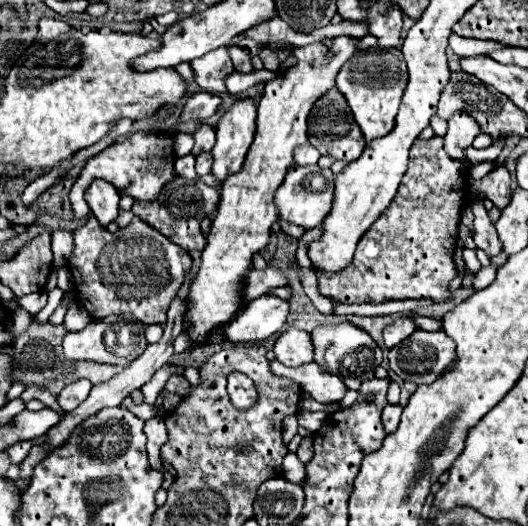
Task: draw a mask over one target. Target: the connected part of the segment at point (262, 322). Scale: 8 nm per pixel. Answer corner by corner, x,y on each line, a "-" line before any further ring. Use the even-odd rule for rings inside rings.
264,295
248,303
248,307
226,325
226,339
232,343
264,341
286,323
288,301

